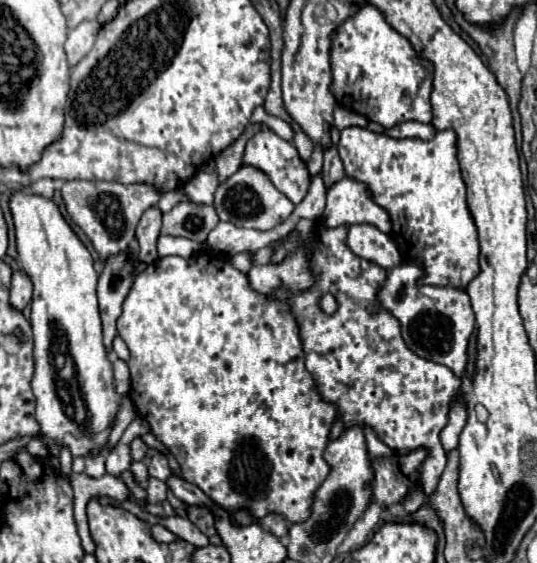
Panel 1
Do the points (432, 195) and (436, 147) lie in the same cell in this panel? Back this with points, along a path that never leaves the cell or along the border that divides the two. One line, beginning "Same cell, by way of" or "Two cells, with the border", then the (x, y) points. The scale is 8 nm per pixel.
Same cell, by way of (436, 171)

